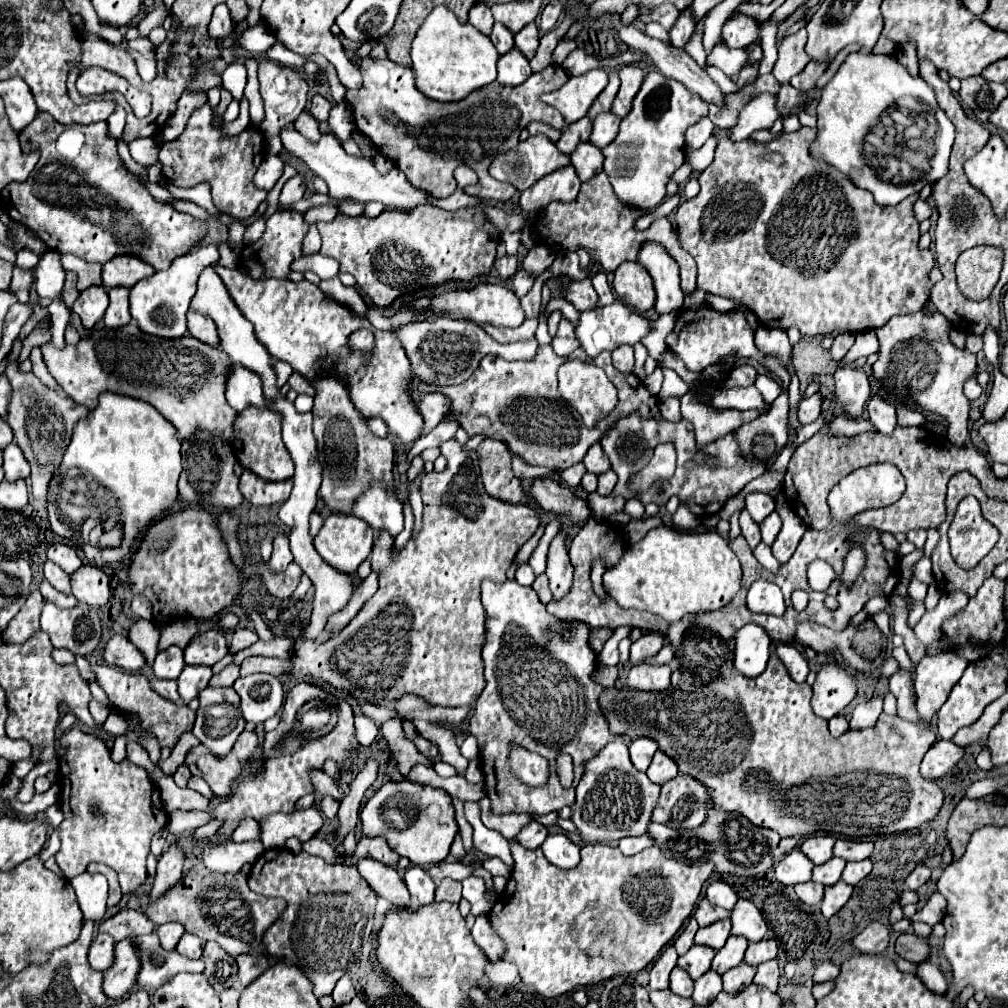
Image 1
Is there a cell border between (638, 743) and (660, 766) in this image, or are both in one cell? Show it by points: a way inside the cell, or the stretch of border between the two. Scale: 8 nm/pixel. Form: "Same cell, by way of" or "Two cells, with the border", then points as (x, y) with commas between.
Two cells, with the border (646, 772), (649, 769), (649, 766), (651, 765), (655, 752), (657, 752), (657, 750), (659, 749)

